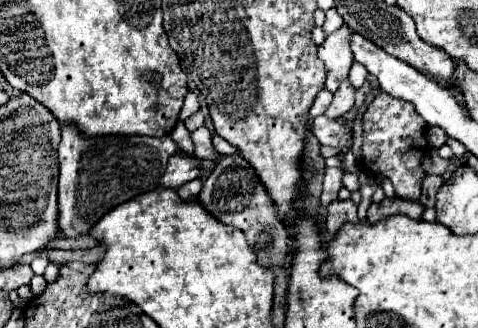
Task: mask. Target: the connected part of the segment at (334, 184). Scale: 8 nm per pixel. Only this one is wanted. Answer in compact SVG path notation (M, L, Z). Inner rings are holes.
M327 169L325 171L325 179L323 179L323 191L321 191L321 205L327 207L329 203L337 201L337 193L339 189L343 187L343 181L341 181L343 173L339 173L339 169Z

